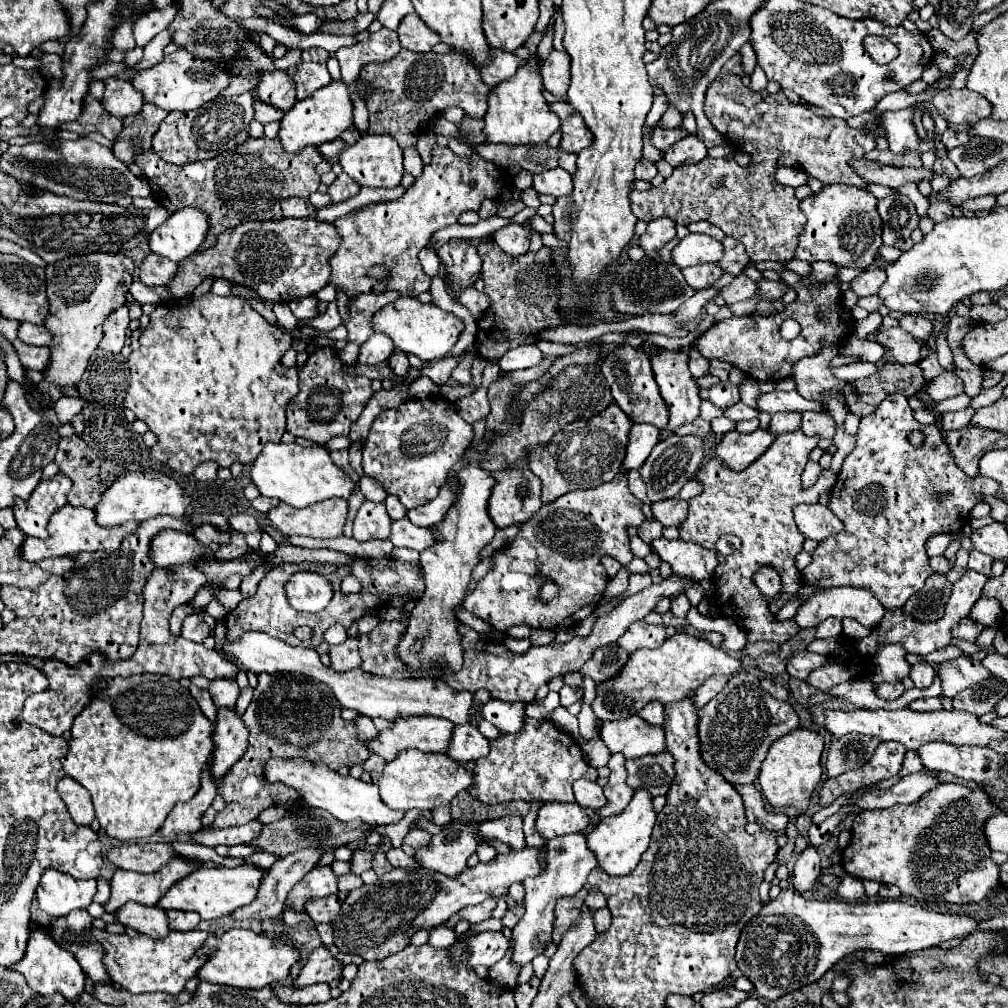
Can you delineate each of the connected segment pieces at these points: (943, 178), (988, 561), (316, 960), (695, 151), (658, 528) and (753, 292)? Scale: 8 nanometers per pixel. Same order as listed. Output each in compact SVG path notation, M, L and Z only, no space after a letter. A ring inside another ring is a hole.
M934 175L932 179L932 195L940 195L948 189L948 183L952 183L952 179L948 175Z
M970 551L970 559L968 559L968 569L984 573L986 577L992 577L992 563L994 559L990 555L984 555L980 551Z
M322 945L312 951L308 963L302 967L300 975L294 979L294 987L306 987L312 983L330 983L342 973L342 963L332 957L332 953Z
M686 135L684 139L676 141L666 153L664 159L676 167L682 163L698 163L706 157L706 145L696 135Z
M644 519L642 525L638 527L638 537L650 545L652 539L662 537L662 529L664 527L662 527L662 523L658 519Z
M740 273L734 277L734 281L726 287L720 289L720 295L724 297L726 303L738 303L738 301L746 301L758 295L758 285L756 281L752 281L748 275Z

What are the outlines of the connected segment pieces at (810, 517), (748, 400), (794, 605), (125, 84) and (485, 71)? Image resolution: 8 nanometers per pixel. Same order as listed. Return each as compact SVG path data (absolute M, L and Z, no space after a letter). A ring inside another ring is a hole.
M798 505L794 509L796 525L800 533L808 539L822 541L826 537L838 535L844 527L844 523L826 507L826 505Z
M744 379L744 383L740 385L740 401L752 409L758 409L758 403L756 403L758 397L760 397L758 383L754 379Z
M794 598L780 609L778 614L776 614L776 618L781 621L793 618L801 604L801 600Z
M106 79L106 89L104 89L104 97L102 97L102 107L110 113L116 115L120 119L128 117L128 115L136 115L140 113L144 105L142 95L132 87L130 81L120 81L120 79Z
M492 51L492 53L494 53L494 61L488 67L480 69L480 75L488 87L496 87L502 81L512 79L512 75L516 75L516 71L526 63L526 59L514 53L506 53L506 51Z

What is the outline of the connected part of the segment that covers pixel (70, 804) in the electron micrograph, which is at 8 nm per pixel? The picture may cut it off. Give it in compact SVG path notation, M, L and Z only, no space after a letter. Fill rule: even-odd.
M64 777L58 783L58 795L62 797L62 801L66 803L72 819L78 825L90 825L94 819L94 805L92 805L92 797L88 795L88 791L84 791L84 787L80 787L72 777Z

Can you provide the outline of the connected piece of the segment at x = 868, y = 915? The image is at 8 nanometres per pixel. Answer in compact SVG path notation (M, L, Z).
M788 887L746 923L738 939L736 961L740 971L752 981L758 997L776 1001L790 991L818 981L836 961L852 951L874 949L886 955L900 955L928 949L974 933L980 921L980 917L936 913L902 901L816 901Z

